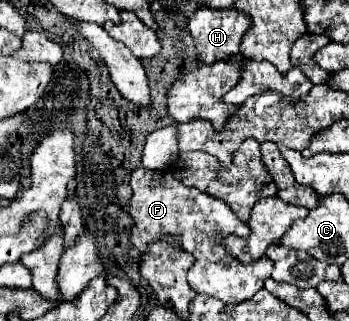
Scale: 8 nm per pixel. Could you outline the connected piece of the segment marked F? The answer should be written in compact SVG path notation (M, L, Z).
M138 166L132 172L130 186L134 192L130 200L130 214L136 222L130 240L140 252L148 252L148 246L152 242L158 242L164 234L178 236L182 248L186 252L192 252L195 257L195 262L187 273L190 286L198 294L220 298L226 304L248 300L264 288L264 280L270 278L272 272L272 262L268 260L268 256L262 256L252 264L244 264L238 258L232 258L224 250L224 246L220 246L220 240L228 234L250 236L250 226L242 222L226 202L196 188L184 186L178 176L166 170L148 170Z

